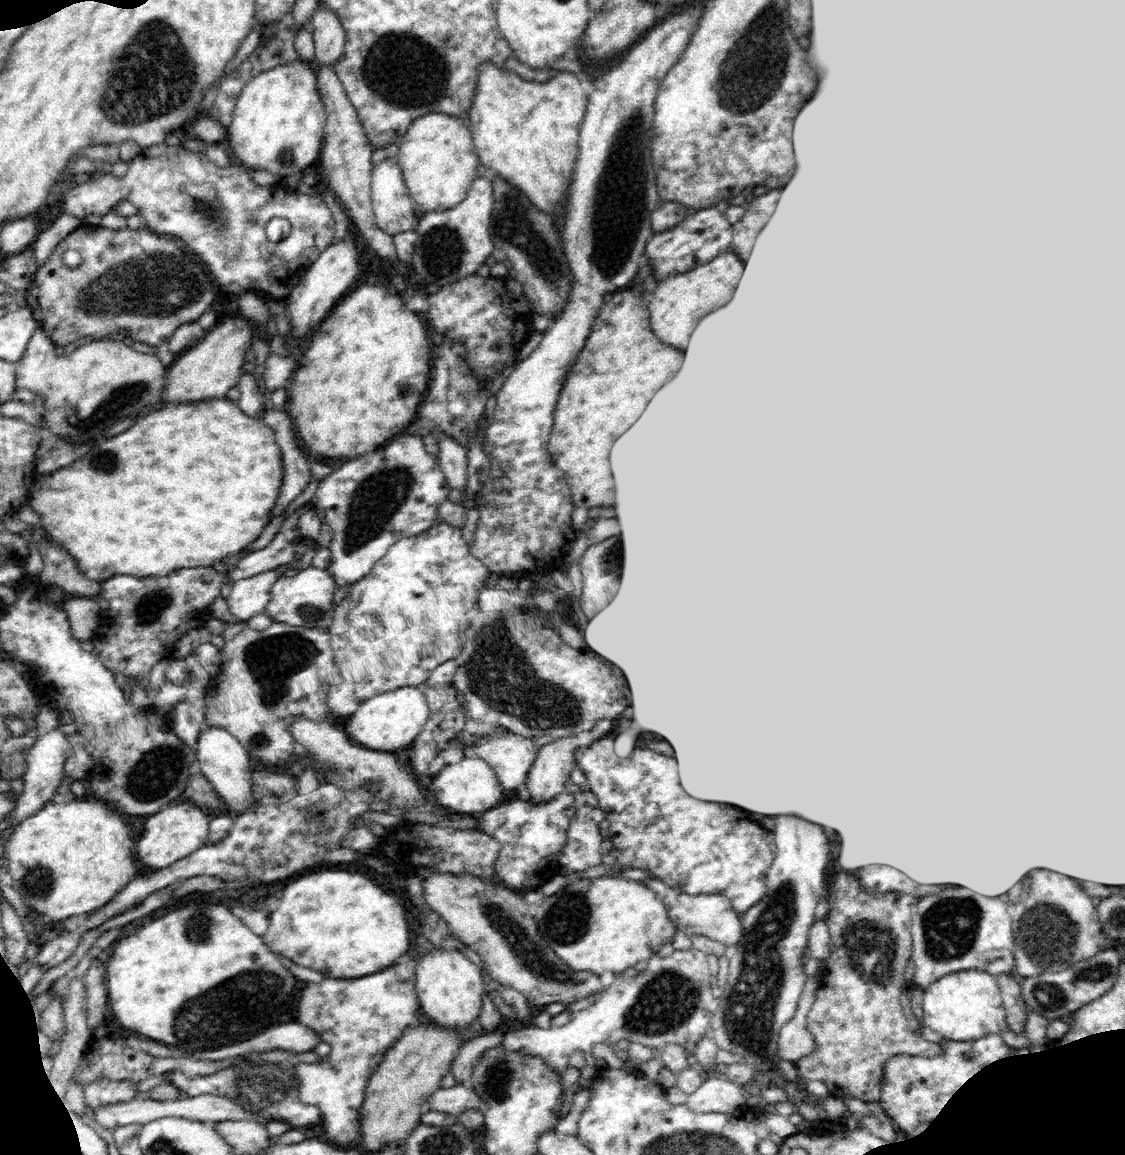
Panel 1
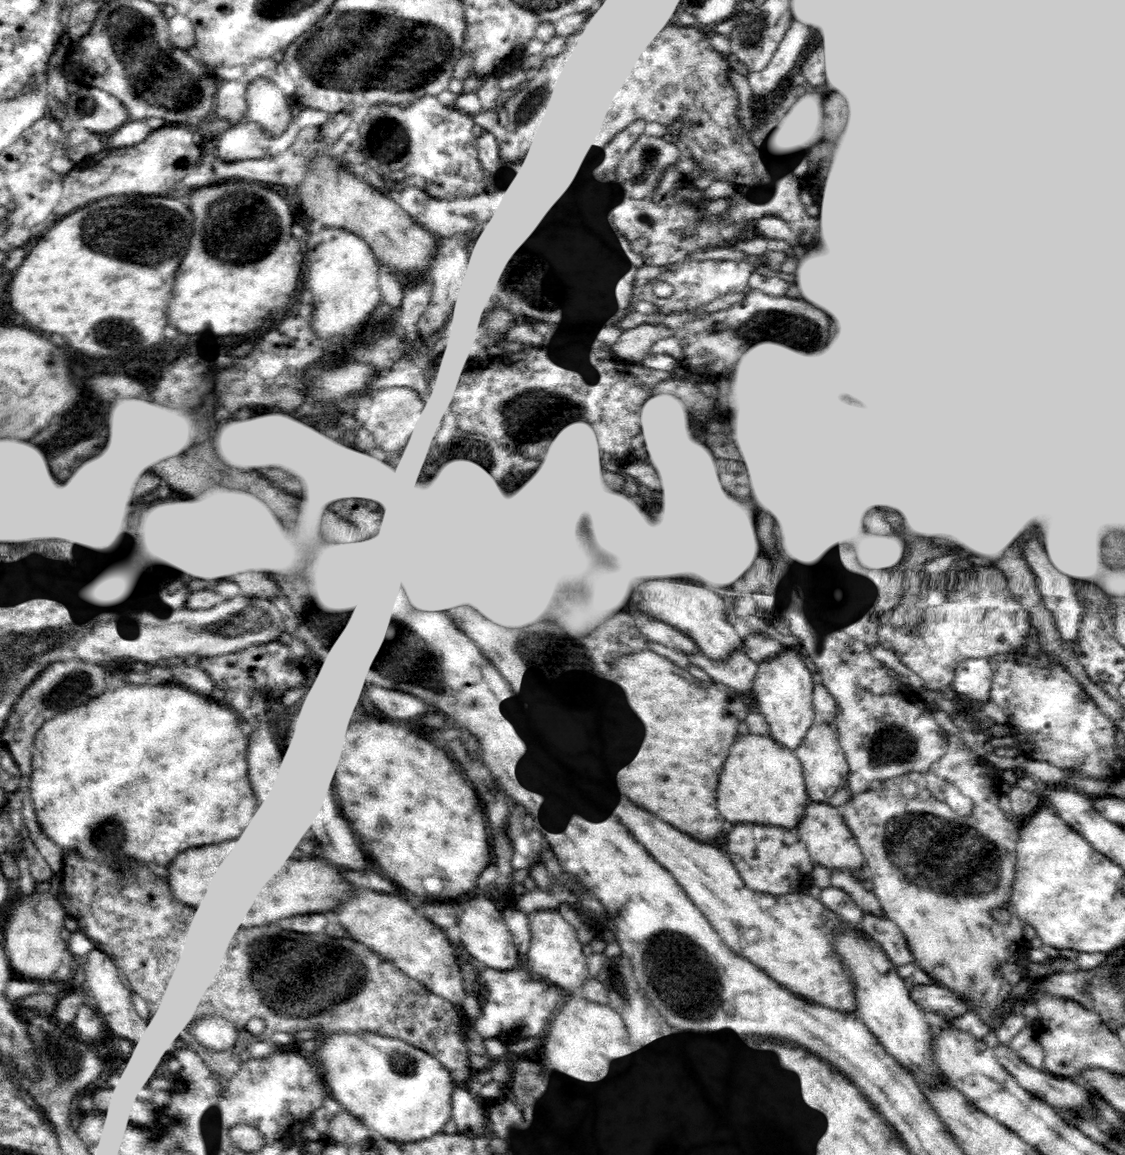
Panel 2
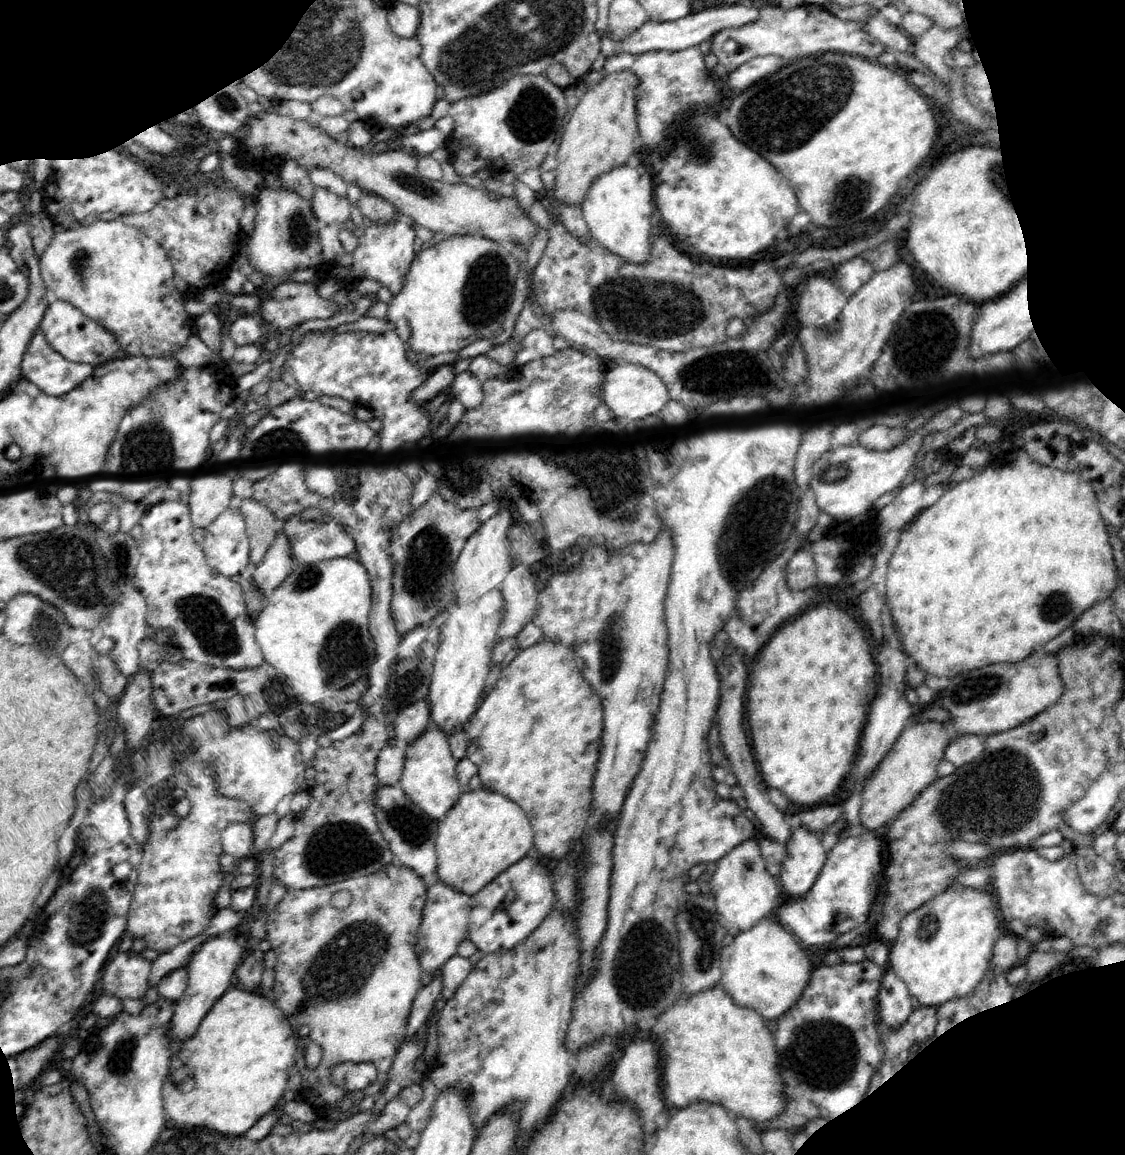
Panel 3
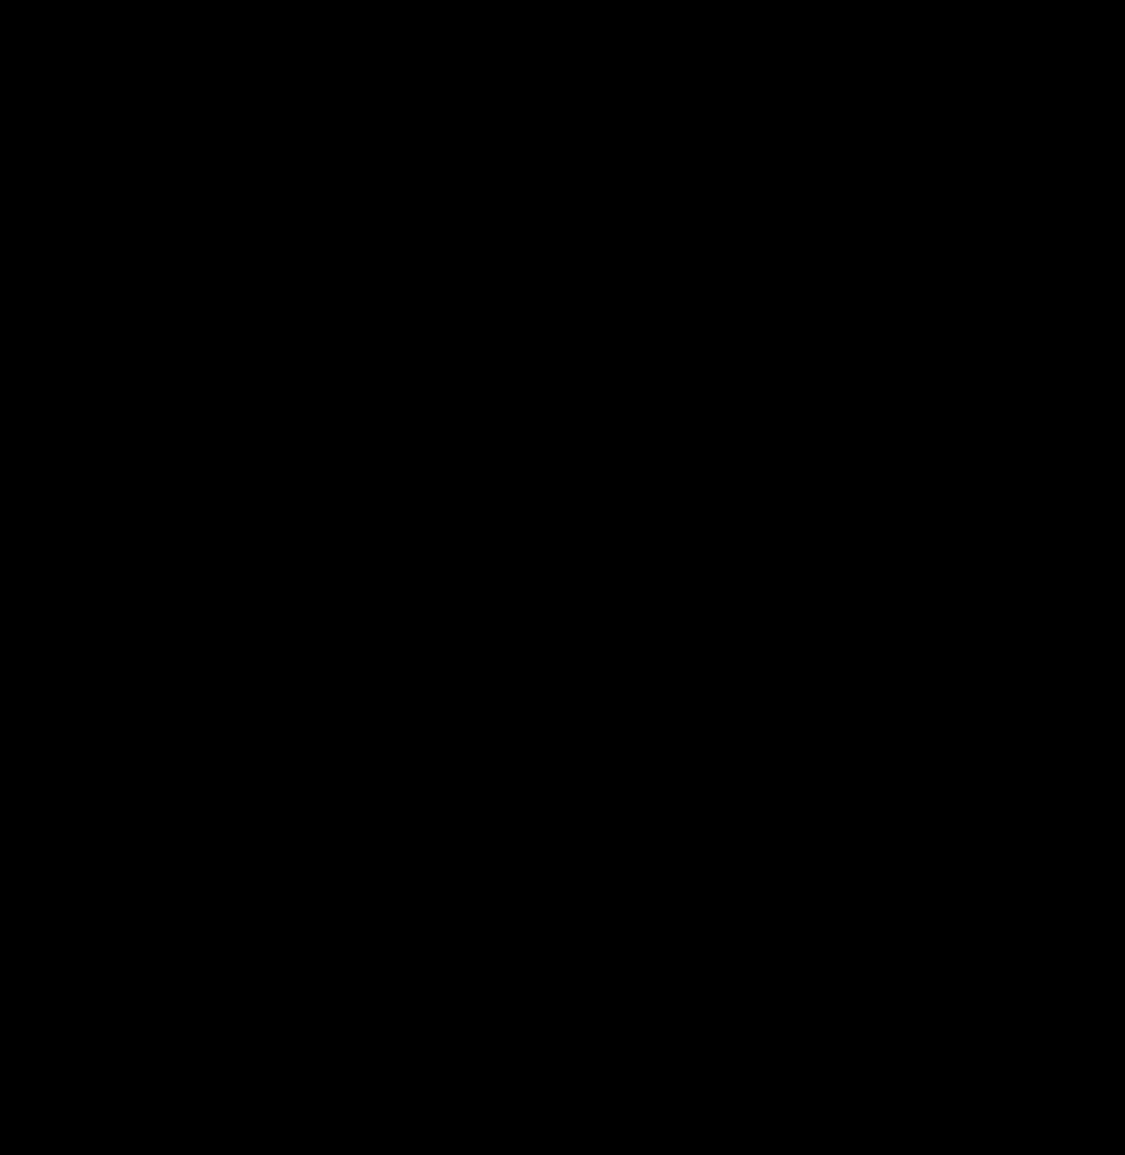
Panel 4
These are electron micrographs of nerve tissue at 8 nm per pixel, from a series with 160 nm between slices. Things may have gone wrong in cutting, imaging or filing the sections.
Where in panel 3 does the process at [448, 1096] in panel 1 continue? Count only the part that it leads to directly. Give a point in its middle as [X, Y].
[686, 33]

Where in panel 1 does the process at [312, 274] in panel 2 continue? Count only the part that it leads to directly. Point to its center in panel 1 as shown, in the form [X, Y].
[449, 986]

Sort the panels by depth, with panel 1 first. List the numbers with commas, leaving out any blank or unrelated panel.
1, 3, 2

